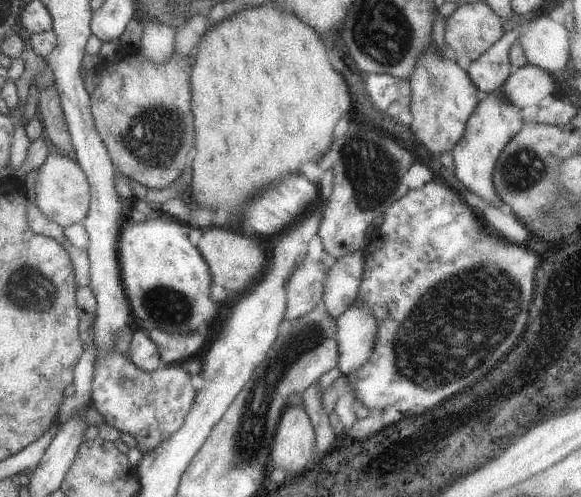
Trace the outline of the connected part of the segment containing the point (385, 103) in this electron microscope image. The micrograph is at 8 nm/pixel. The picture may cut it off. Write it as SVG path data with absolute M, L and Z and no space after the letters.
M362 74L362 87L368 101L384 111L398 98L401 80L386 74Z

